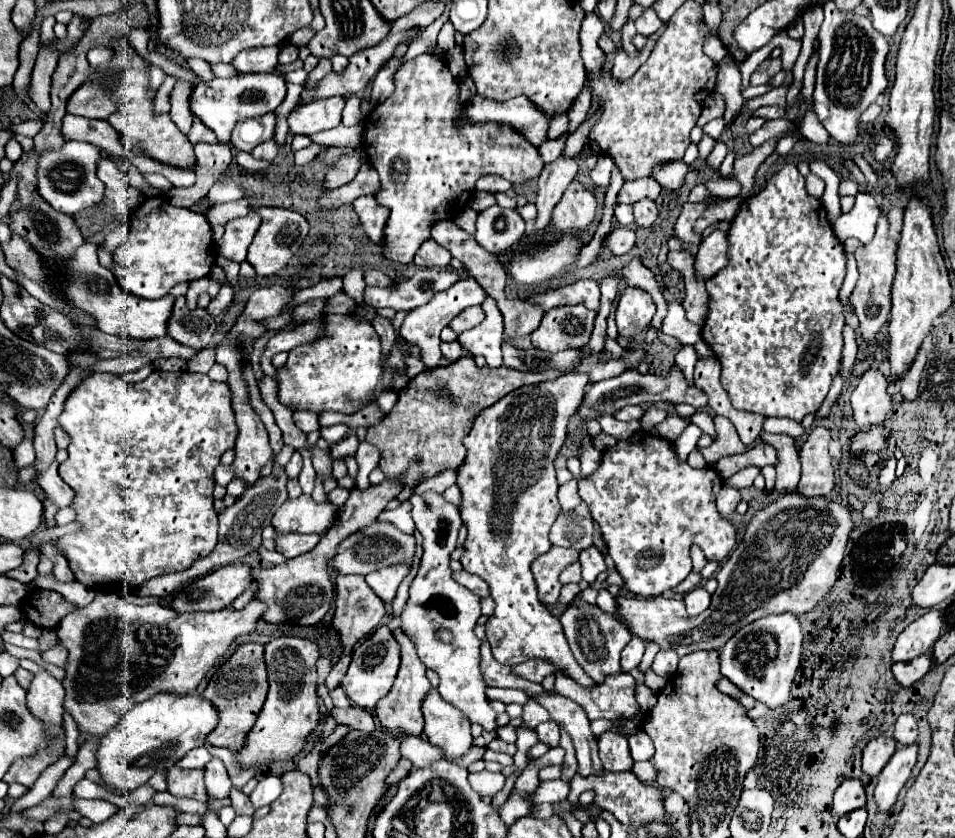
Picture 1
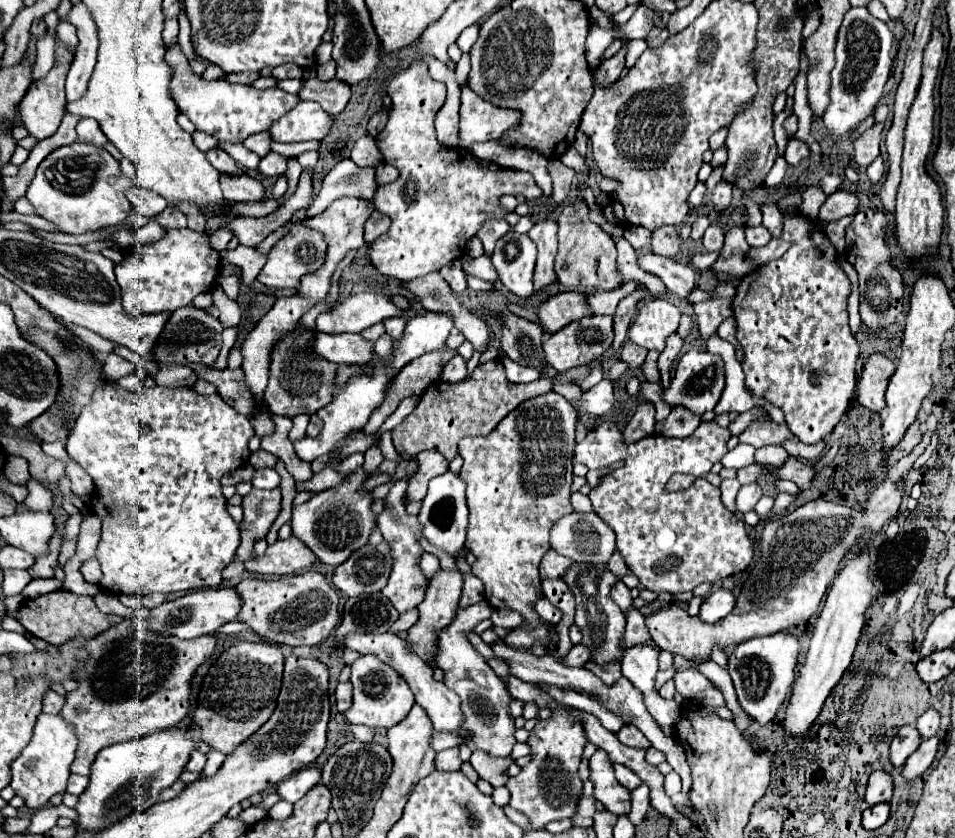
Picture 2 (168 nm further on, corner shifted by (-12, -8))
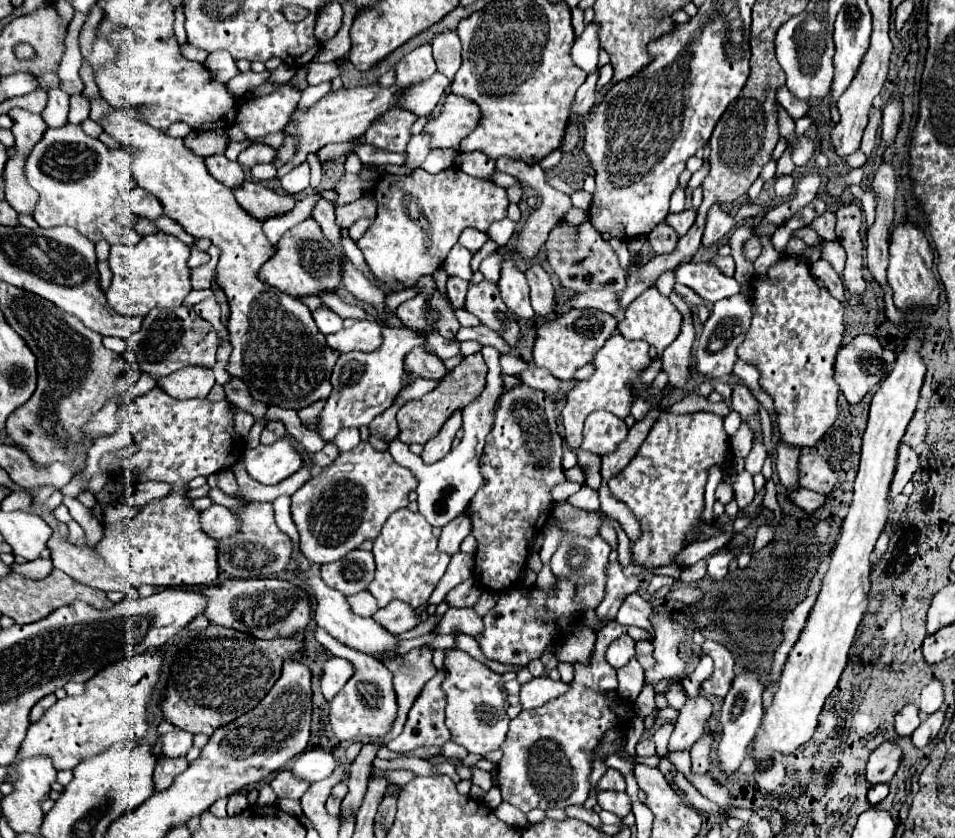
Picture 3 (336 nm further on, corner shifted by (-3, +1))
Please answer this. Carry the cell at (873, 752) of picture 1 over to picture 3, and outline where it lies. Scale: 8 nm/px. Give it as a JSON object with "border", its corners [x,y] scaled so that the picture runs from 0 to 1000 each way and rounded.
{"border":[[[949,841],[942,851],[938,851],[936,870],[938,870],[940,879],[955,877],[961,865],[963,865],[963,858],[961,858],[961,844],[959,841]]]}

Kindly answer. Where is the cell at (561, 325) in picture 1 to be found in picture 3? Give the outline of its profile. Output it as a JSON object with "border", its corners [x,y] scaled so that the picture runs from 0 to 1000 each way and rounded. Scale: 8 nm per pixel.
{"border":[[[599,369],[578,383],[572,383],[561,395],[561,409],[559,409],[559,433],[563,438],[572,438],[582,450],[582,438],[588,440],[588,452],[599,452],[605,438],[612,438],[618,433],[624,424],[624,419],[635,409],[635,405],[643,397],[645,381],[637,374],[630,374],[626,369]]]}

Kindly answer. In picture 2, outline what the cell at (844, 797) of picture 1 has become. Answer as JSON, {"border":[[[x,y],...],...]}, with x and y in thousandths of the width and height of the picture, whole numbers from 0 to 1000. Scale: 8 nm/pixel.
{"border":[[[916,919],[910,926],[908,936],[908,947],[906,947],[906,959],[916,962],[920,957],[931,957],[935,950],[935,928],[927,919]]]}

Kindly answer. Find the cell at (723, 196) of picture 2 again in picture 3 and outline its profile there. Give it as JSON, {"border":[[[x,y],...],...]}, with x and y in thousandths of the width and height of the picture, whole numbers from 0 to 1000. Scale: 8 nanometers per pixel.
{"border":[[[746,245],[739,259],[739,271],[737,271],[737,283],[735,283],[737,295],[743,295],[752,290],[754,285],[758,285],[766,271],[769,271],[769,261],[762,254],[758,254],[754,245]]]}

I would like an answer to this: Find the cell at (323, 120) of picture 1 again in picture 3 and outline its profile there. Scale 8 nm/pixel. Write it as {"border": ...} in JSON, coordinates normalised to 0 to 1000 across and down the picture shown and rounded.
{"border":[[[297,101],[283,113],[260,121],[247,140],[247,149],[258,159],[258,163],[268,166],[283,159],[295,159],[304,135],[308,135],[314,121],[314,109],[310,104]]]}

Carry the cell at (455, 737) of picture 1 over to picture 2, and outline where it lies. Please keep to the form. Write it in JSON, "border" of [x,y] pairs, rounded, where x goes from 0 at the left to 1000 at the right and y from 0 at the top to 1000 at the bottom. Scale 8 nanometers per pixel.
{"border":[[[370,754],[370,757],[363,757],[361,764],[359,764],[359,771],[361,773],[368,773],[372,778],[376,778],[378,783],[382,780],[391,780],[395,783],[401,792],[409,795],[416,804],[420,804],[428,821],[432,823],[435,828],[435,835],[437,840],[447,850],[447,854],[451,857],[455,871],[472,871],[472,874],[481,874],[481,866],[485,862],[485,852],[483,852],[483,842],[481,842],[481,833],[474,823],[470,823],[466,819],[466,814],[460,814],[453,809],[453,797],[447,795],[435,778],[430,778],[426,773],[426,766],[420,764],[416,757],[412,754],[401,754],[401,757],[376,757],[376,754]]]}

